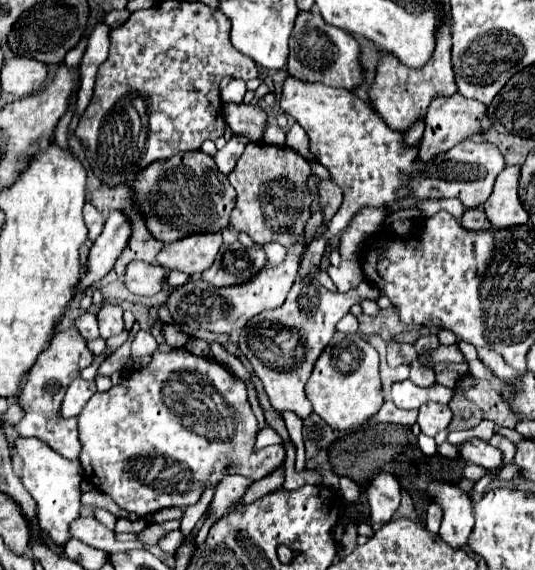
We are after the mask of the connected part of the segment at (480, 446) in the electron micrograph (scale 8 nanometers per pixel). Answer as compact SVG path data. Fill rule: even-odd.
M469 439L465 443L459 445L459 455L467 461L467 463L475 463L481 465L485 469L495 469L501 467L503 455L499 449L491 447L489 443L481 441L481 439Z

